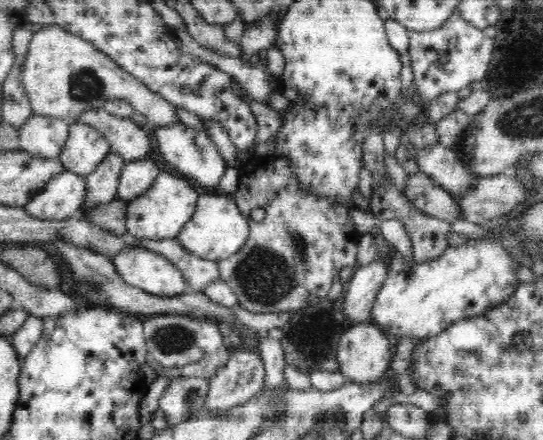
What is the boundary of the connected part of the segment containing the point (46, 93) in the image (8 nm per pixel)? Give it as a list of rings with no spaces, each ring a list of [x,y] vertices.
[[[56,23],[42,27],[32,35],[23,64],[20,83],[34,115],[73,121],[88,109],[103,108],[104,101],[118,99],[128,101],[135,112],[146,116],[155,128],[180,123],[176,106],[119,68],[94,44],[64,30]]]

